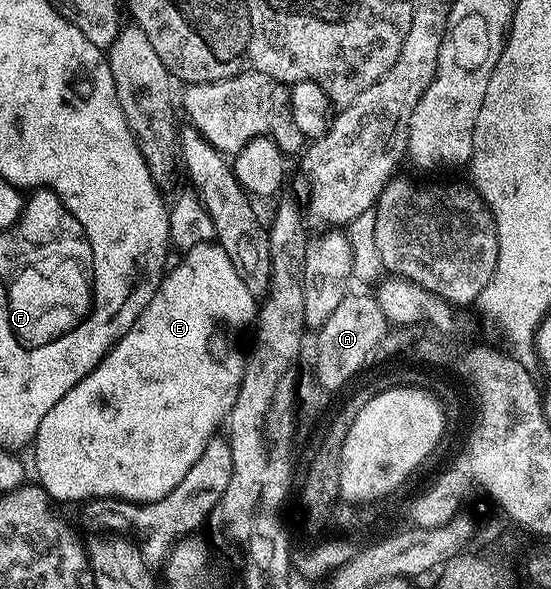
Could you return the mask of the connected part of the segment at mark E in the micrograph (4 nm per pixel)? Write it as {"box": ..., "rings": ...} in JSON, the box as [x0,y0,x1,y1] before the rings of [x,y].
{"box":[32,242,256,504],"rings":[[[217,242],[201,244],[185,249],[182,261],[178,265],[171,267],[163,275],[160,286],[156,294],[152,294],[152,302],[144,306],[140,318],[132,322],[132,326],[124,335],[114,343],[110,353],[99,362],[94,369],[86,375],[83,380],[76,382],[48,414],[44,414],[44,422],[40,422],[40,430],[36,430],[32,441],[34,448],[34,468],[38,471],[37,483],[42,485],[44,491],[50,495],[51,501],[58,500],[97,500],[99,498],[113,498],[116,500],[129,500],[136,504],[153,504],[154,501],[164,498],[180,482],[184,482],[184,474],[196,466],[200,454],[204,454],[204,446],[215,439],[218,427],[227,423],[232,406],[236,402],[236,394],[240,394],[240,382],[246,369],[246,356],[244,348],[238,345],[238,339],[242,336],[242,331],[249,329],[256,319],[256,300],[251,296],[248,286],[240,282],[240,274],[236,274],[236,266],[232,266],[232,258],[224,254],[224,250]]]}

